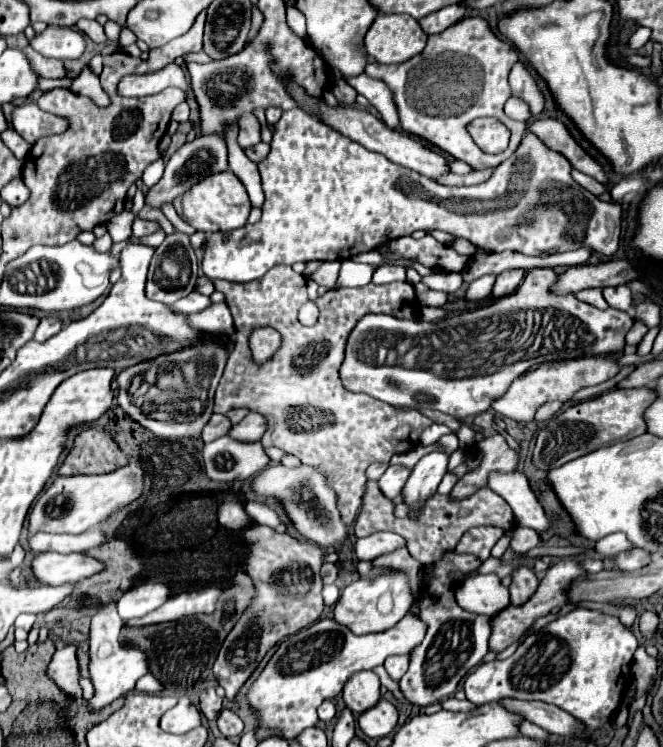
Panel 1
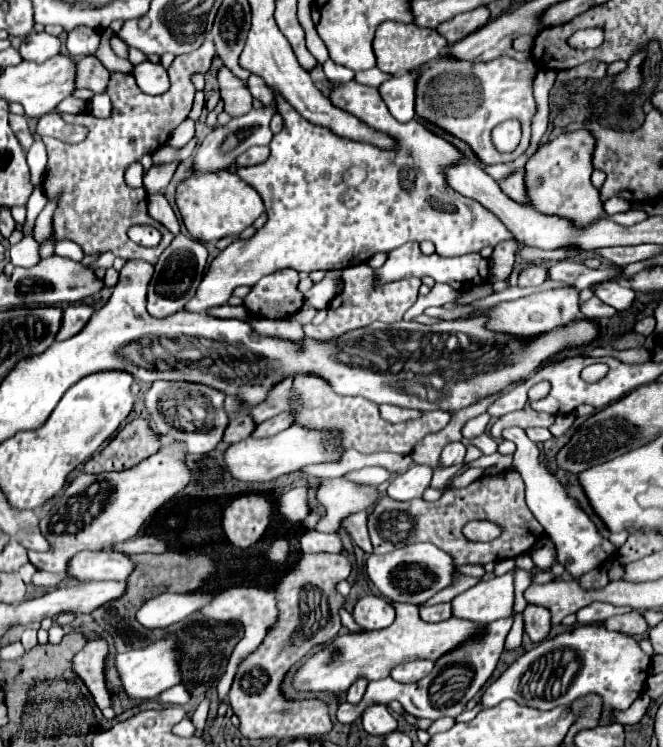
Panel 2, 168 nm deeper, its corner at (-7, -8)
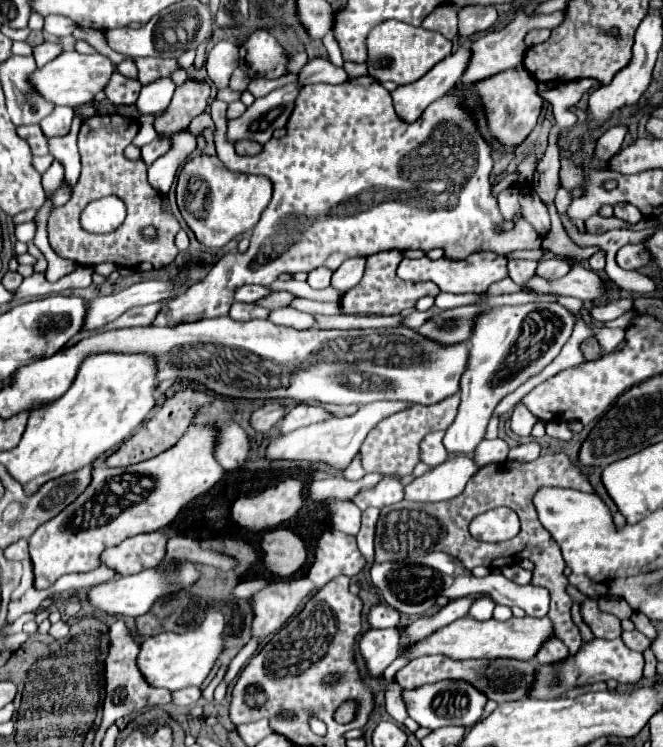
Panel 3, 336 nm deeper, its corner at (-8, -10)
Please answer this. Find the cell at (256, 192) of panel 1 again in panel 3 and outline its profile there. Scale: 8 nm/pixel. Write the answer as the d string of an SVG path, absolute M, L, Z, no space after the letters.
M221 40L207 54L205 68L217 88L227 88L231 72L235 70L237 64L239 64L239 46L235 46L233 42Z

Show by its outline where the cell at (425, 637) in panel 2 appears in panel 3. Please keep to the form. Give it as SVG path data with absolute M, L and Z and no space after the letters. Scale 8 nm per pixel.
M463 616L443 628L439 628L437 632L433 632L431 636L427 636L425 640L417 642L415 646L403 650L403 656L409 658L417 658L417 656L425 656L425 654L443 654L455 660L465 660L465 658L517 658L517 660L531 660L535 658L537 650L541 650L541 646L553 638L553 624L551 620L545 618L531 618L531 616L523 616L523 618L509 618L505 622L497 622L497 620L485 620L485 622L477 622L475 618Z

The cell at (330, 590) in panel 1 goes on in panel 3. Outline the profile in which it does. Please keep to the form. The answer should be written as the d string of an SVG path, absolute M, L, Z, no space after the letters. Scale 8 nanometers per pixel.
M399 628L369 630L359 640L361 656L365 658L371 676L379 676L399 656Z

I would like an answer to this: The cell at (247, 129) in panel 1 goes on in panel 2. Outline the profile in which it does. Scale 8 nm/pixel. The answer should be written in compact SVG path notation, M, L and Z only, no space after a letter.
M226 66L218 70L217 80L224 110L232 118L244 116L244 112L252 110L252 94L250 94L248 82L238 80Z

